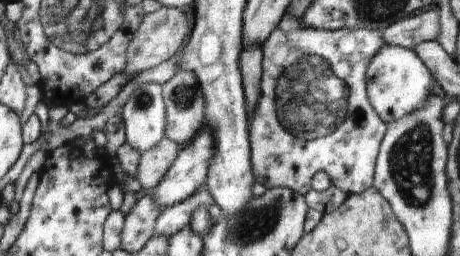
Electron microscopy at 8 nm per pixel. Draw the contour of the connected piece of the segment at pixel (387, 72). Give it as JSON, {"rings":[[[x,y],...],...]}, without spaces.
{"rings":[[[384,45],[371,58],[365,75],[368,100],[386,123],[397,121],[406,113],[423,107],[423,102],[428,98],[430,87],[435,79],[423,63],[423,59],[414,50],[396,45]]]}

